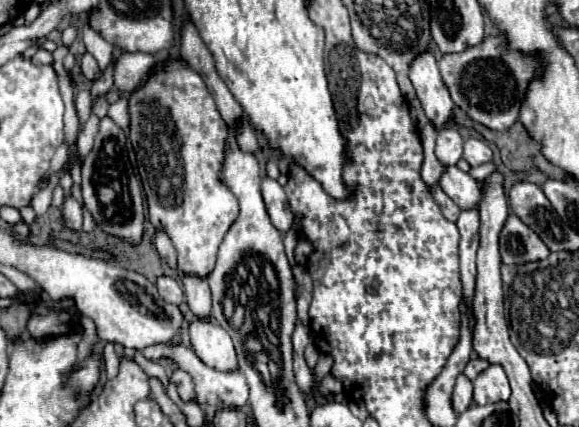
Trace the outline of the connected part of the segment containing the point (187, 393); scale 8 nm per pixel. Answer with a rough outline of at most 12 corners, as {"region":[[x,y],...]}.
{"region":[[176,370],[176,382],[182,400],[194,398],[194,382],[184,370]]}

